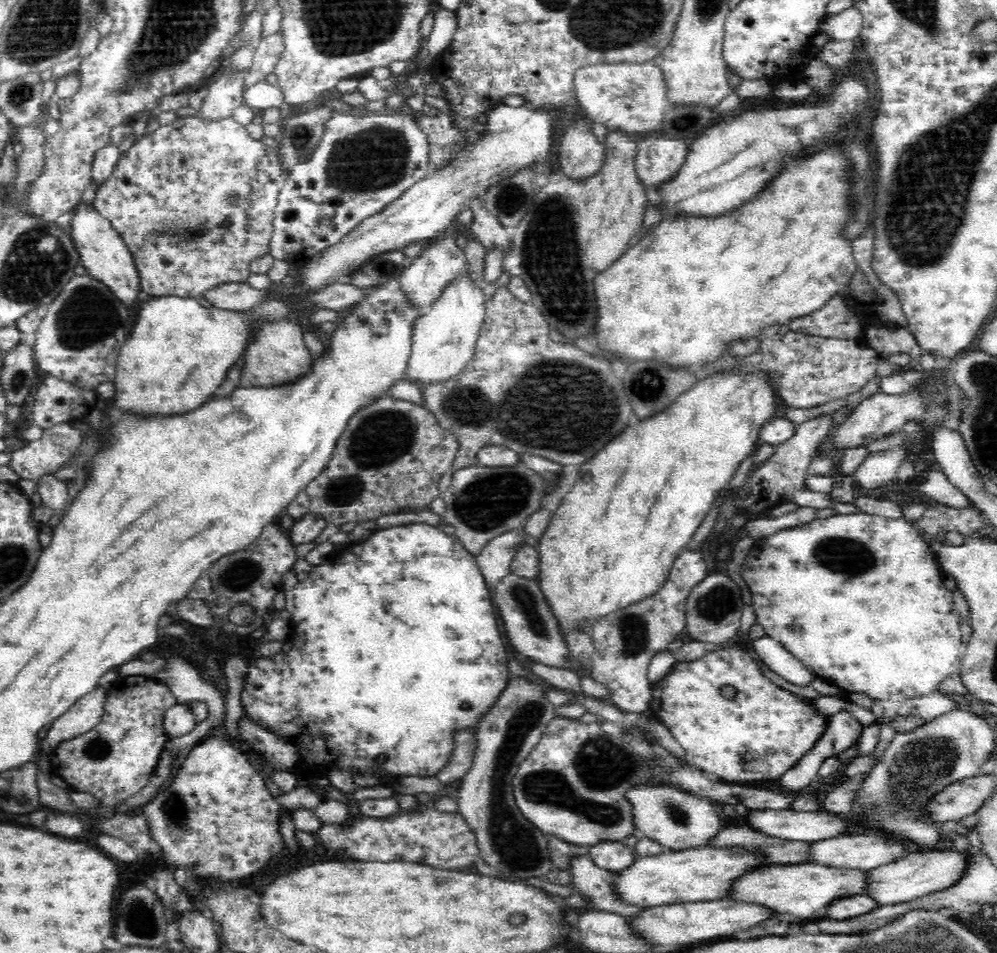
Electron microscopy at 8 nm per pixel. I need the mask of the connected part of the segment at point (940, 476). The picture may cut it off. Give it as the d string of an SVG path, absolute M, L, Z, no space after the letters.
M942 471L928 472L926 480L920 482L919 490L924 496L941 505L954 508L972 508L970 499Z

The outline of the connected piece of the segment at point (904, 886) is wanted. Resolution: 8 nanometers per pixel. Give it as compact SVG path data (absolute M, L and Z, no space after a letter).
M919 850L910 852L904 858L868 870L870 888L866 888L866 896L870 896L879 905L898 904L920 899L935 892L946 890L955 885L960 876L966 872L968 853L958 850Z

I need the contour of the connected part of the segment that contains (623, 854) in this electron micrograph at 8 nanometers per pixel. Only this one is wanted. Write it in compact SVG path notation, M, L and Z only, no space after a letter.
M602 841L589 849L591 861L600 868L618 873L626 870L638 857L624 841Z

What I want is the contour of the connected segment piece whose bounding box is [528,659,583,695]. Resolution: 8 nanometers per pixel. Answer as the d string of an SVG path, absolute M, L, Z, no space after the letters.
M532 659L530 661L530 668L532 672L540 677L547 687L561 689L576 695L581 695L581 681L583 680L578 676L575 671L566 670L558 666L546 666L545 664L538 663Z

